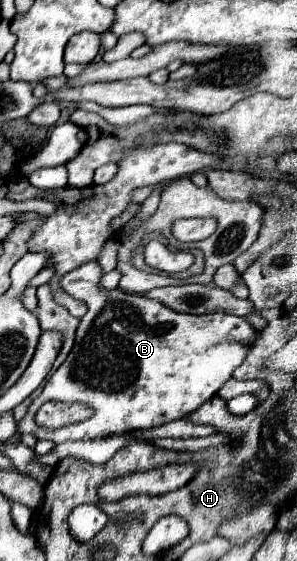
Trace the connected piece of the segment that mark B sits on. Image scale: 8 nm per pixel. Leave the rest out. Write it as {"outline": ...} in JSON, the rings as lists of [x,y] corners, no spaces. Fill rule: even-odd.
{"outline":[[[96,261],[62,275],[60,287],[70,297],[84,301],[88,313],[80,319],[70,355],[54,371],[50,381],[46,381],[24,419],[16,423],[18,433],[30,433],[36,439],[48,439],[58,445],[64,441],[104,439],[126,431],[152,429],[182,419],[218,393],[232,377],[232,371],[242,365],[256,337],[254,327],[244,317],[228,317],[226,313],[176,313],[144,295],[118,289],[100,291],[100,277],[102,273]],[[46,401],[82,403],[92,409],[92,415],[86,421],[54,431],[40,429],[34,425],[34,413]]]}

